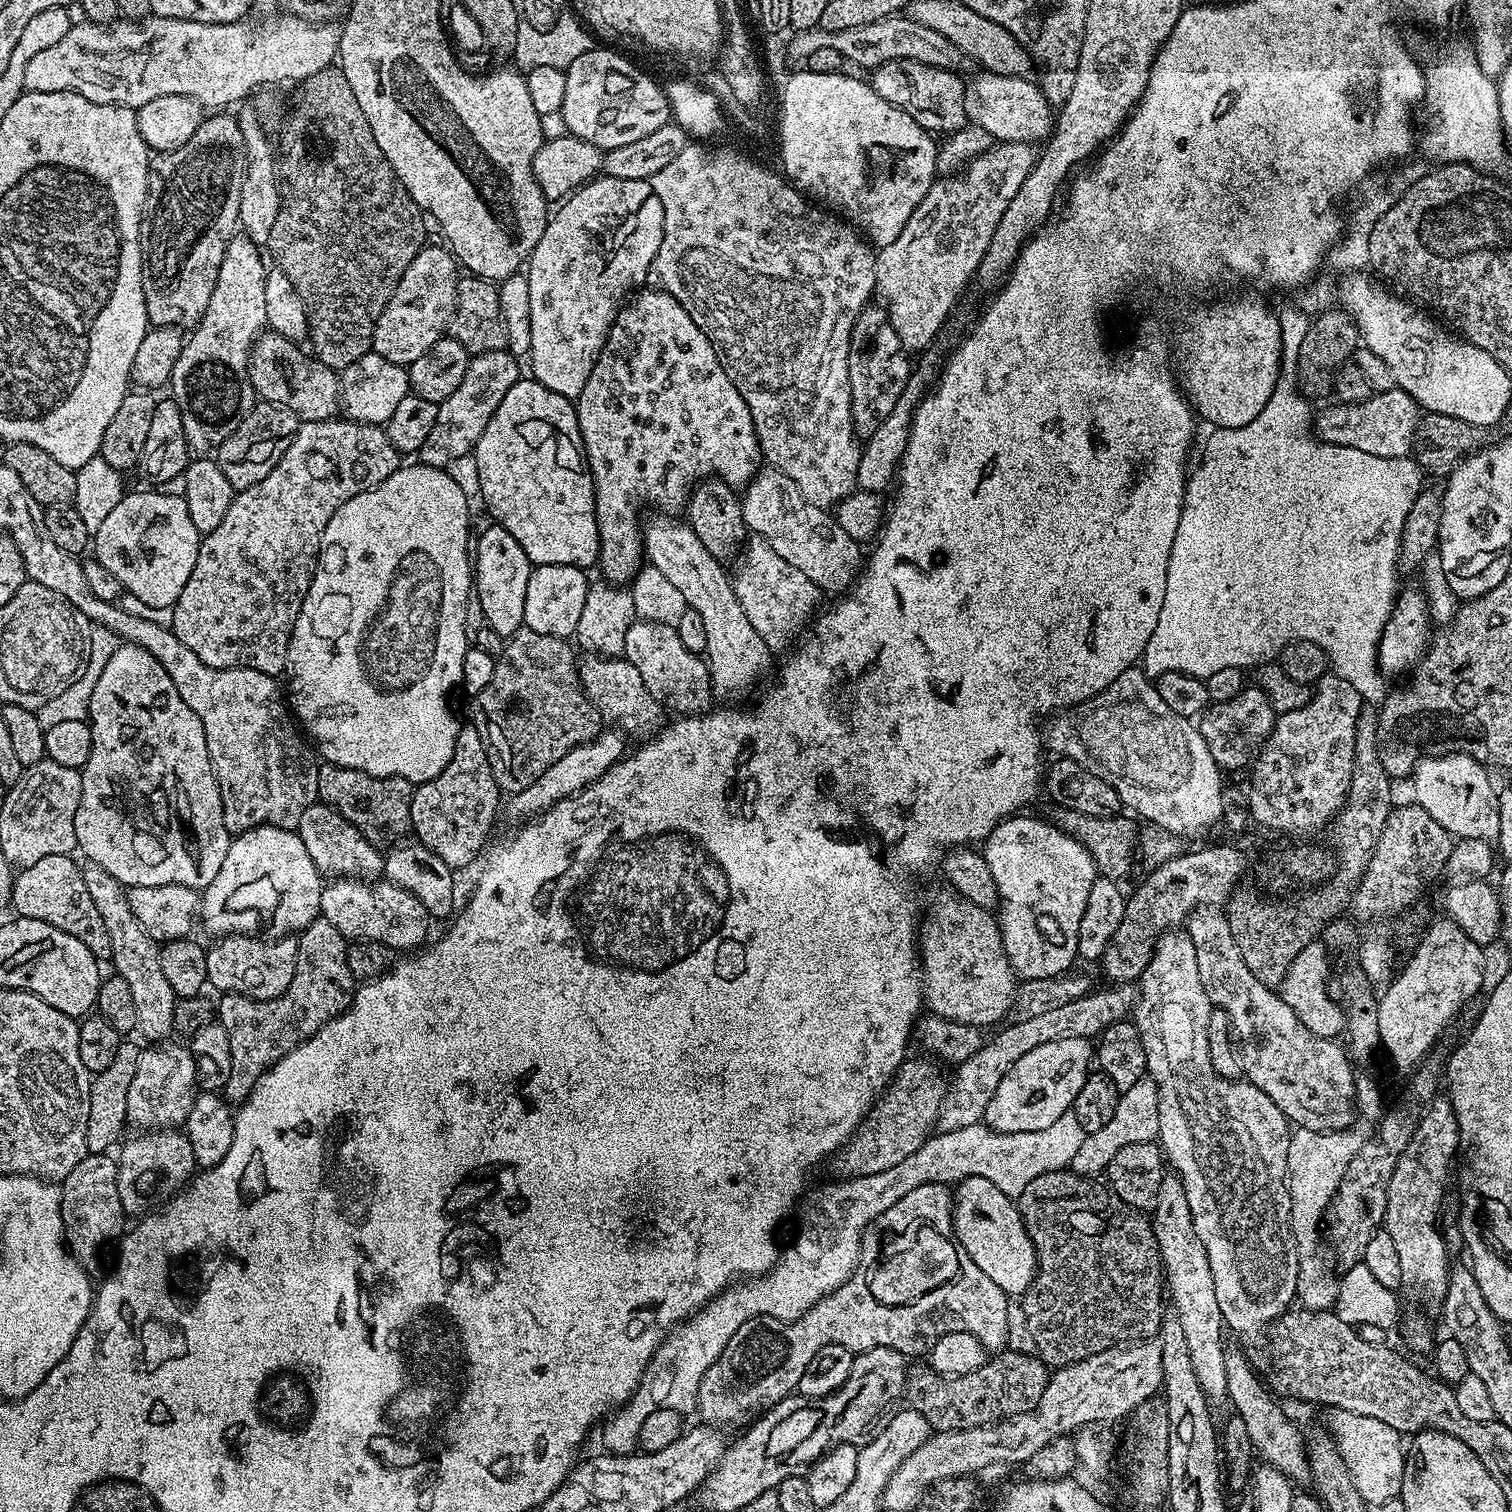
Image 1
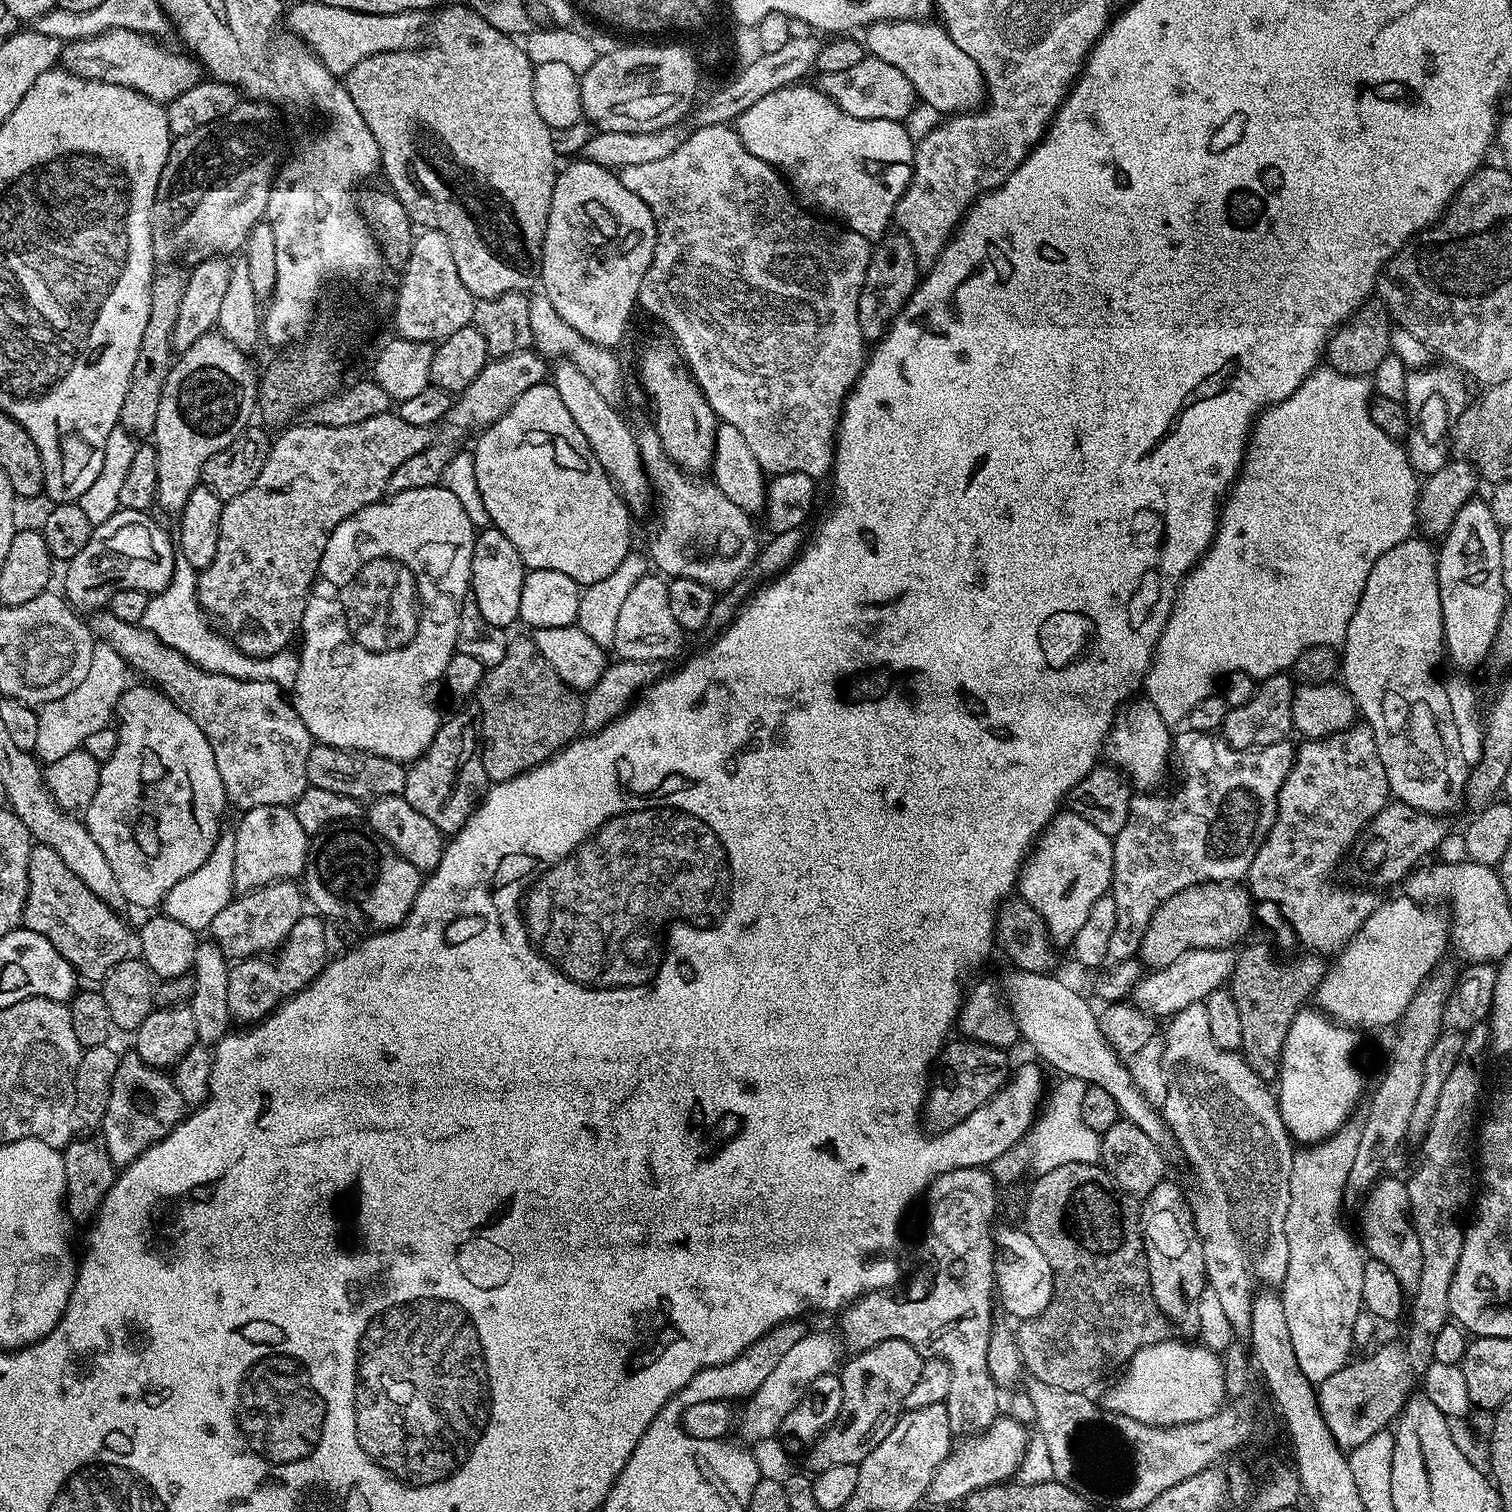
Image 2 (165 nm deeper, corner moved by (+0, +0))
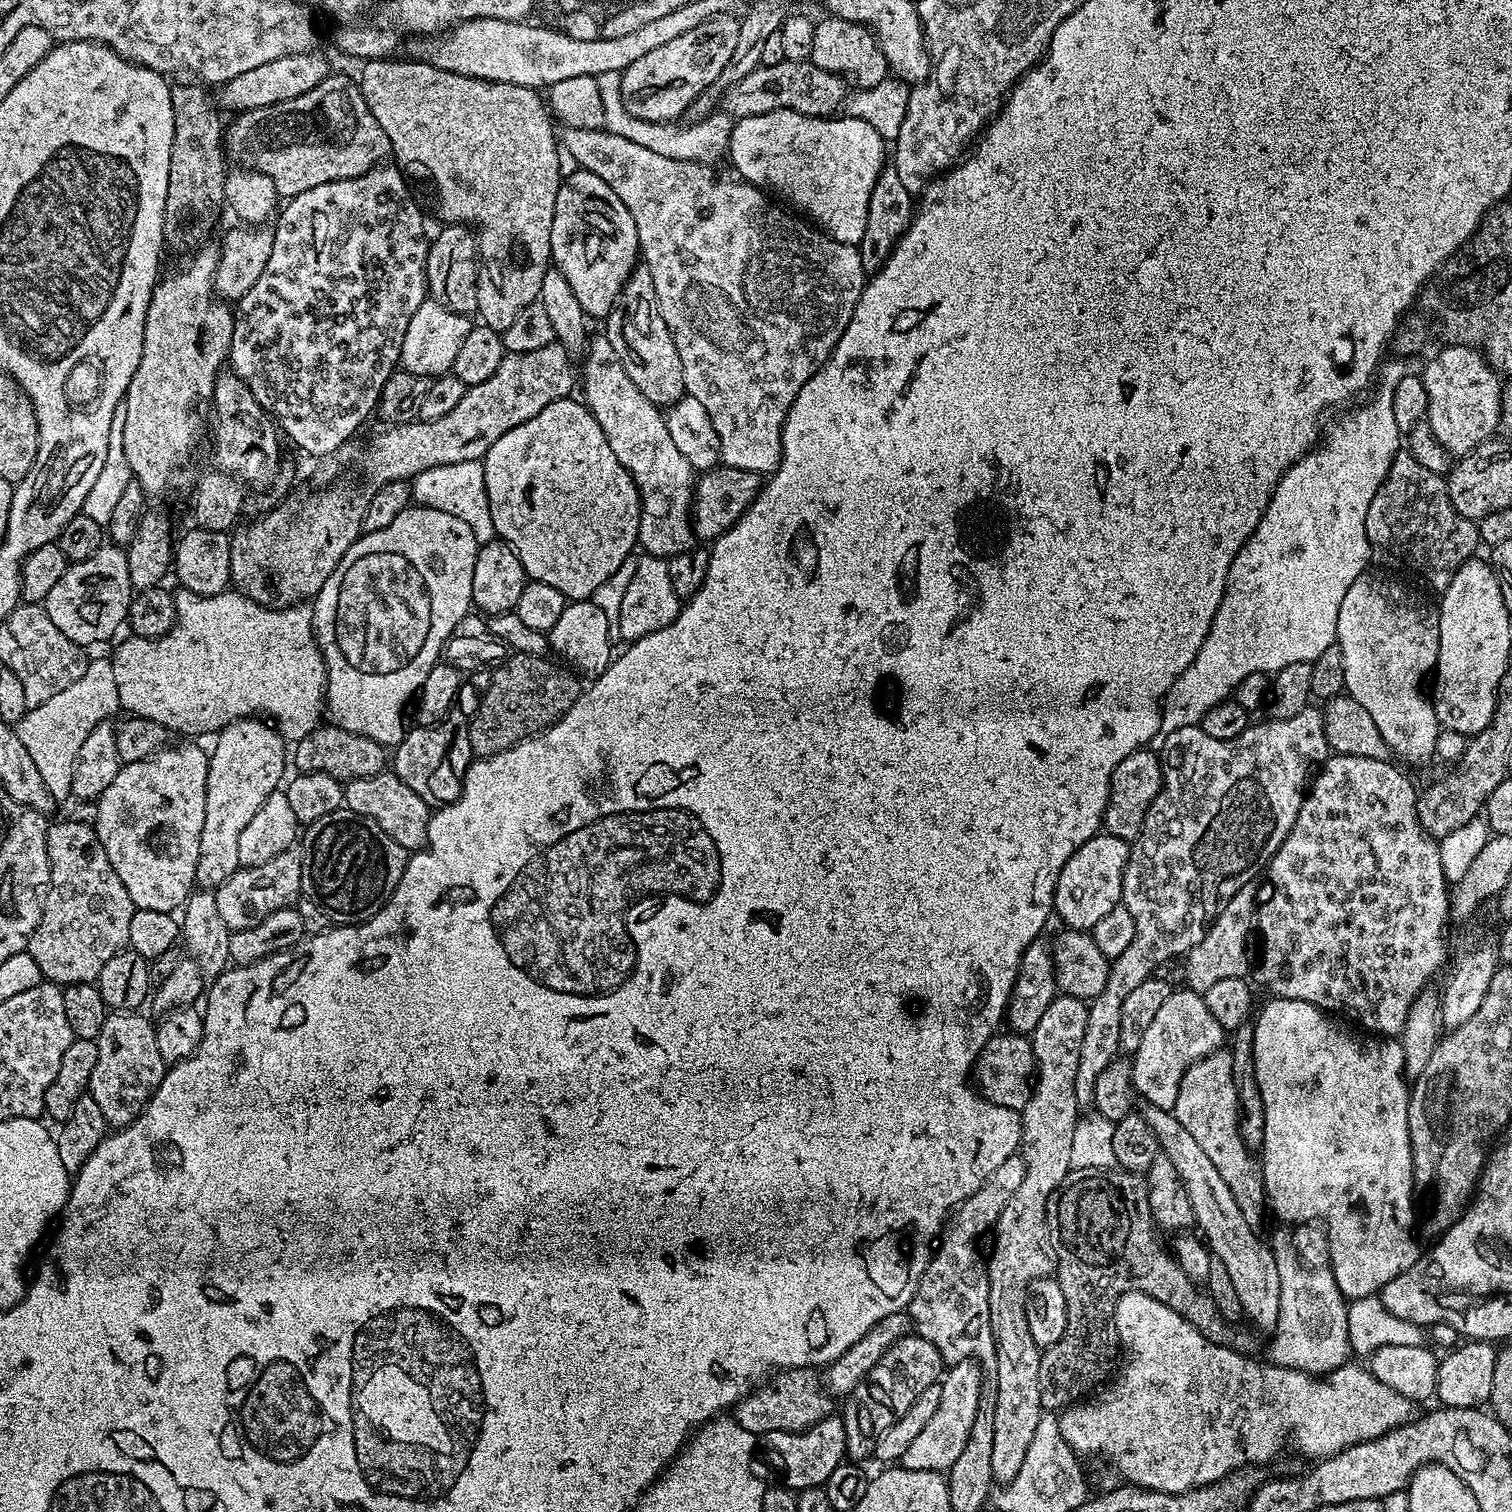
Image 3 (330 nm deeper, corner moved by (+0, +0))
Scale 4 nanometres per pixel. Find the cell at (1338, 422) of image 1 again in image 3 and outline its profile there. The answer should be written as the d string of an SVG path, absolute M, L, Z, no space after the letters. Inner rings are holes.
M1466 344L1444 346L1425 366L1422 379L1428 399L1426 422L1434 432L1434 438L1438 438L1438 442L1442 442L1448 451L1449 457L1470 454L1478 445L1497 435L1502 380L1479 348L1469 348Z

